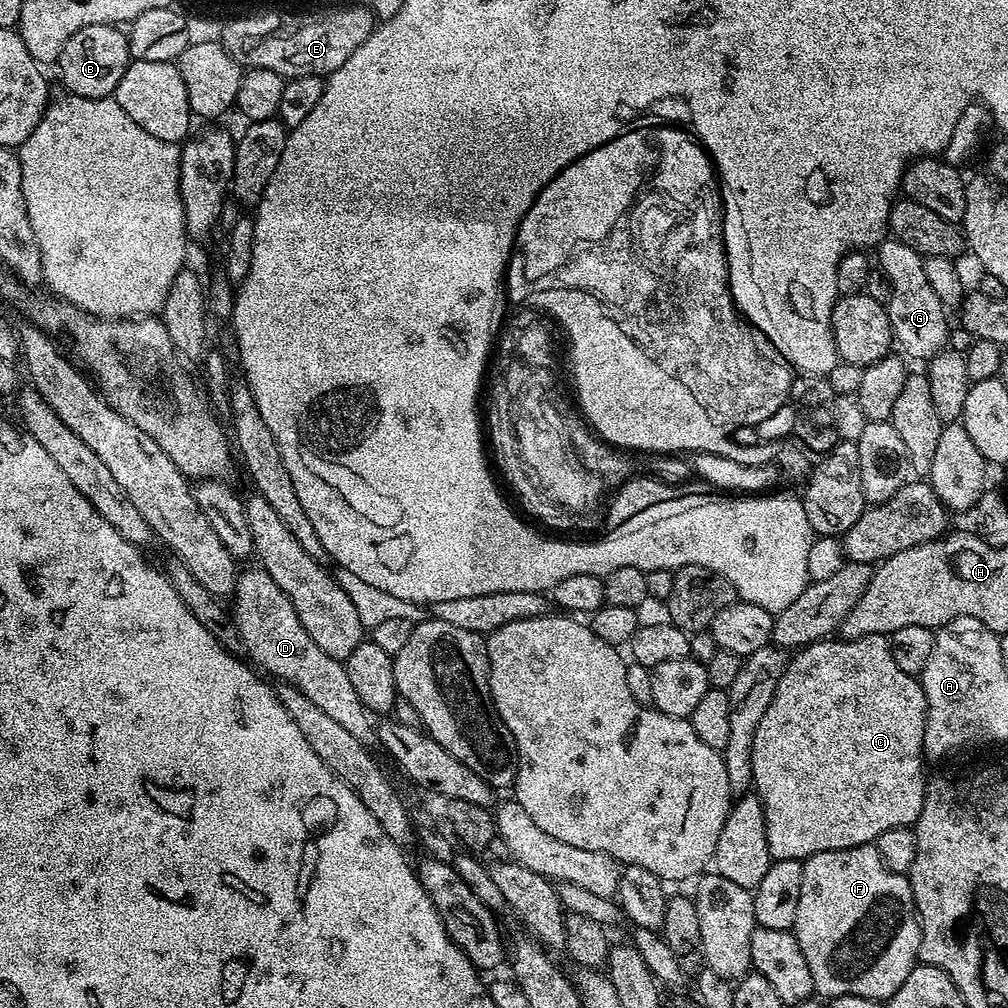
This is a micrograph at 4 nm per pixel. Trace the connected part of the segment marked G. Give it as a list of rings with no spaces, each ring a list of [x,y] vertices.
[[[891,238],[881,240],[875,252],[880,259],[879,271],[883,272],[890,282],[890,298],[886,307],[893,341],[898,348],[901,348],[899,351],[905,357],[913,356],[916,360],[927,362],[933,356],[945,351],[949,313],[942,306],[942,302],[938,302],[938,294],[934,294],[934,289],[930,287],[930,282],[926,279],[925,257],[910,250],[910,246],[906,246],[900,240]]]

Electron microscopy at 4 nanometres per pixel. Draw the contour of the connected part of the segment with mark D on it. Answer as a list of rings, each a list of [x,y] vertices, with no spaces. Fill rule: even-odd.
[[[261,568],[245,573],[243,571],[236,579],[233,600],[234,606],[230,608],[231,613],[232,610],[234,612],[232,621],[239,630],[241,645],[246,652],[248,650],[249,656],[268,673],[276,676],[275,679],[301,690],[310,702],[341,723],[363,745],[375,747],[378,742],[375,727],[355,693],[343,663],[318,648],[298,618],[291,600],[278,588],[271,576]]]

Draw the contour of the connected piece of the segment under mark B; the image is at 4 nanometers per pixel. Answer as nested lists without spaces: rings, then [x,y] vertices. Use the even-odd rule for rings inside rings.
[[[114,24],[82,26],[66,42],[60,51],[58,69],[69,93],[82,100],[102,100],[115,93],[122,74],[126,74],[130,63],[128,38],[115,29]]]

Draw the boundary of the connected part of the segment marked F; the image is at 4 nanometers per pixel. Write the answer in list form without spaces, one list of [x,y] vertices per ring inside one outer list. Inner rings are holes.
[[[859,844],[857,848],[843,848],[819,852],[803,861],[802,894],[798,902],[798,914],[794,931],[798,938],[798,946],[802,946],[802,955],[806,958],[806,966],[810,966],[810,975],[814,978],[814,986],[819,995],[825,998],[841,996],[842,994],[858,994],[861,998],[874,998],[887,1002],[896,993],[898,986],[906,982],[906,978],[916,967],[920,954],[920,919],[916,916],[916,903],[912,897],[912,881],[905,873],[895,872],[886,867],[878,850],[872,844]]]

